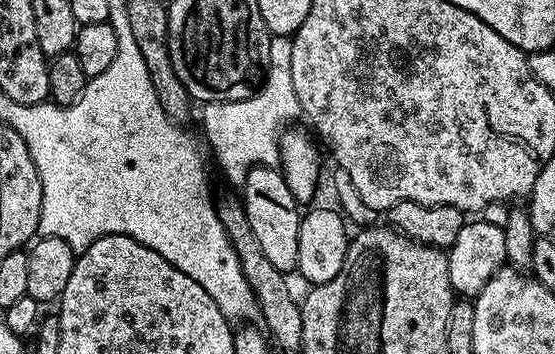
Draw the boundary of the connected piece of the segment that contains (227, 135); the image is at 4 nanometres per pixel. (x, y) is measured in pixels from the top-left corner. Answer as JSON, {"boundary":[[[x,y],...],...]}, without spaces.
{"boundary":[[[273,37],[269,43],[269,71],[265,74],[265,82],[261,85],[261,88],[257,92],[252,93],[247,99],[242,101],[206,101],[200,106],[201,109],[201,129],[205,132],[204,144],[207,146],[209,144],[209,149],[213,152],[213,157],[217,160],[217,165],[219,168],[225,172],[225,177],[229,181],[237,181],[237,183],[244,182],[245,177],[249,174],[250,169],[255,168],[257,165],[267,165],[270,167],[277,167],[281,164],[281,135],[285,132],[287,126],[296,117],[300,118],[302,116],[301,104],[299,99],[295,95],[295,83],[291,83],[291,47],[293,46],[292,40],[287,37]]]}

